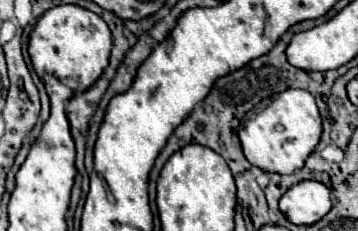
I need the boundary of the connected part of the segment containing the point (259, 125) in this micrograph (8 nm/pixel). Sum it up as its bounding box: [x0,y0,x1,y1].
[238,89,322,173]

